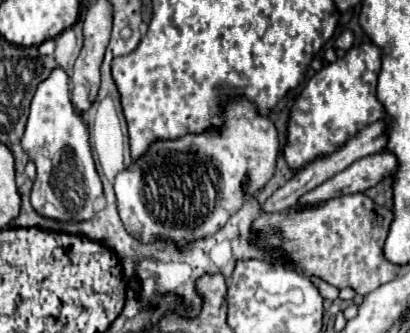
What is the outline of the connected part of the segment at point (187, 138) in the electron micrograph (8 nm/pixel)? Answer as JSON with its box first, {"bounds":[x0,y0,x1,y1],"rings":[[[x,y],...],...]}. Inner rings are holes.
{"bounds":[114,95,280,249],"rings":[[[244,95],[238,99],[228,99],[222,117],[222,127],[210,127],[204,129],[204,133],[186,133],[178,139],[154,141],[144,155],[140,155],[128,169],[122,169],[116,175],[114,191],[118,199],[118,213],[126,231],[134,239],[140,243],[154,243],[156,239],[162,239],[176,245],[176,249],[184,249],[198,239],[212,237],[272,179],[280,143],[270,117],[262,115]],[[244,177],[248,177],[248,189],[252,189],[248,197],[244,197]]]}

